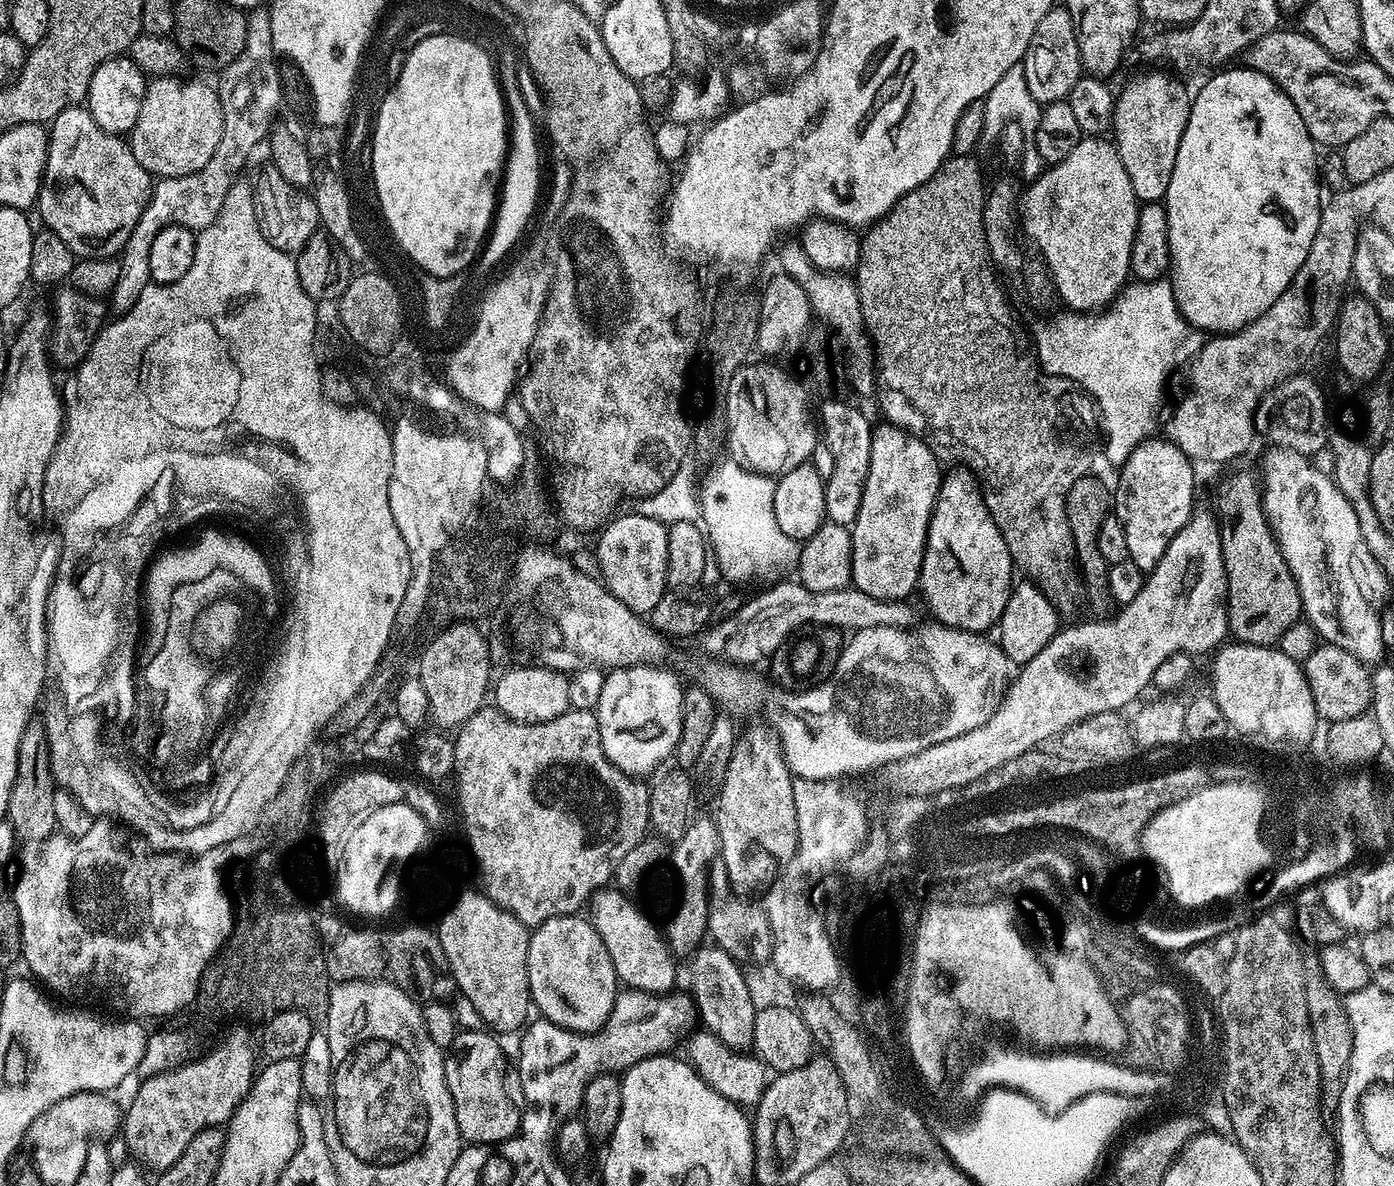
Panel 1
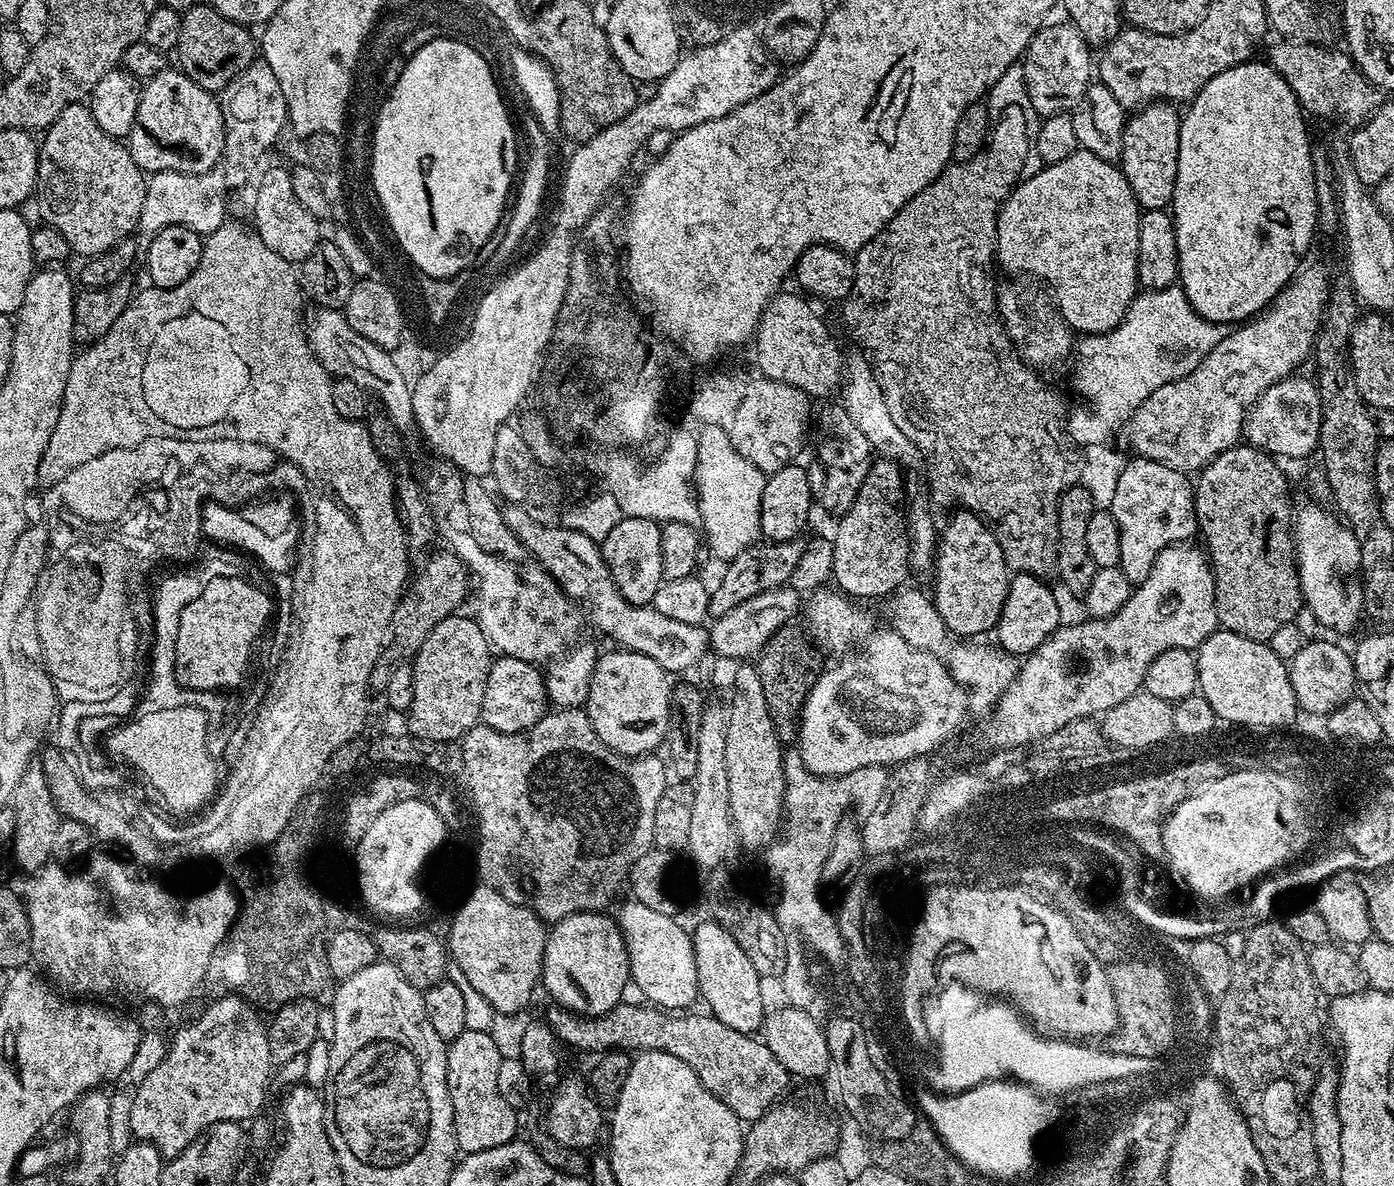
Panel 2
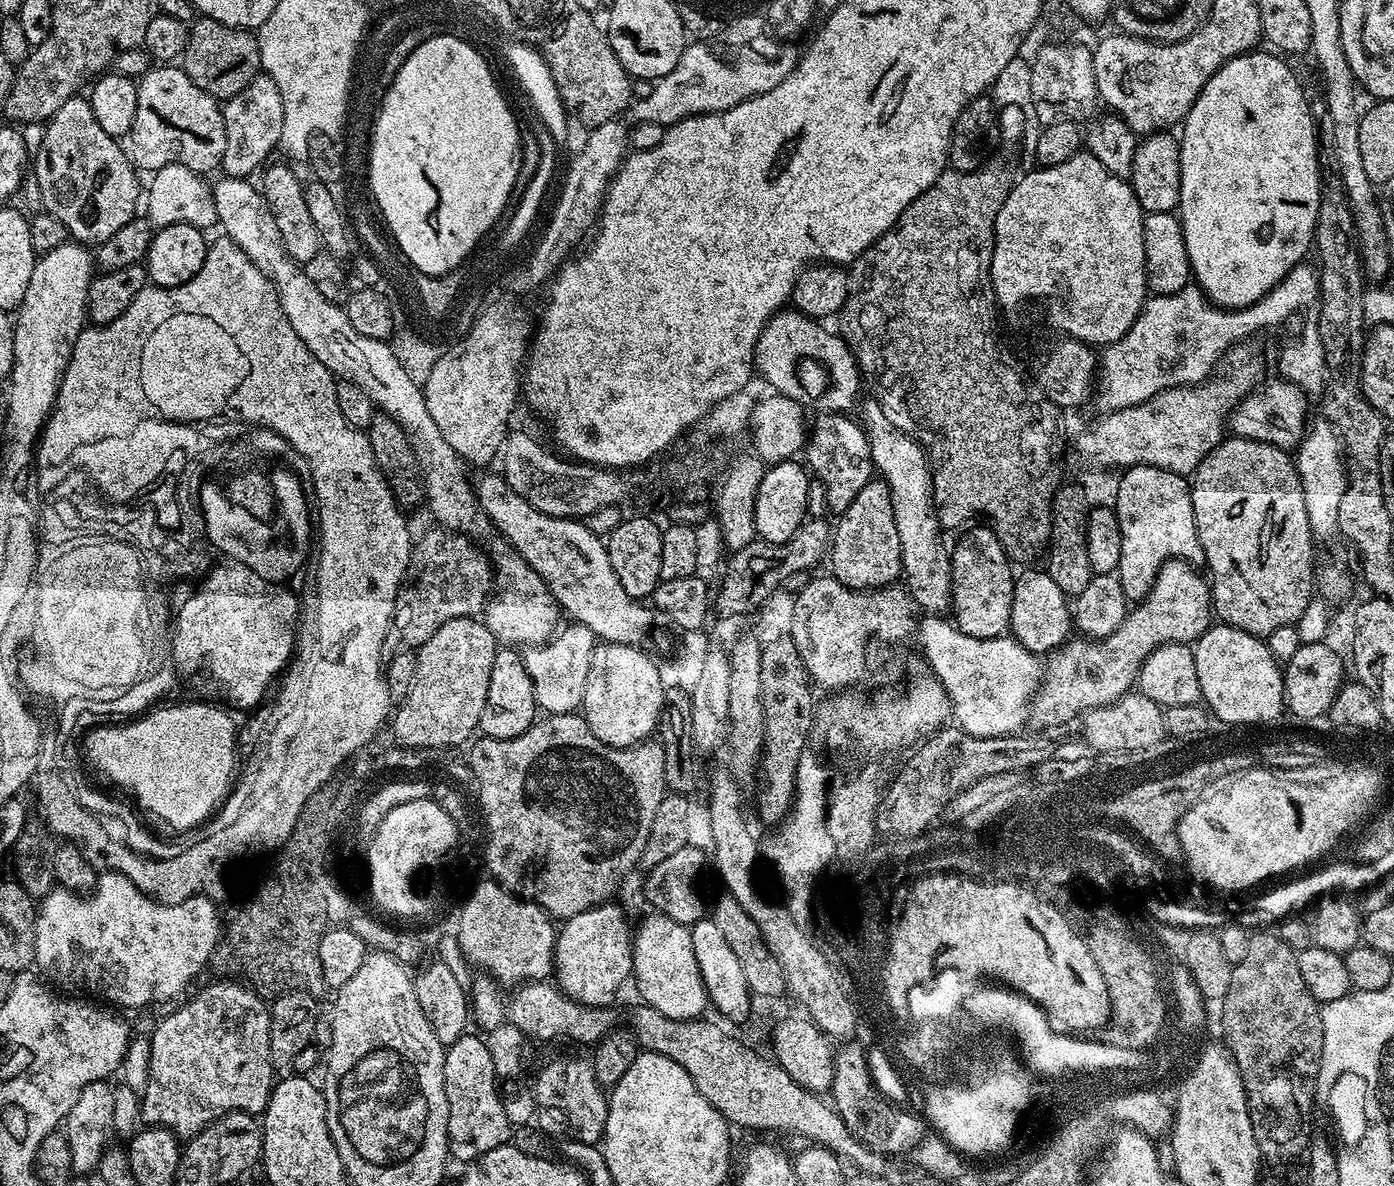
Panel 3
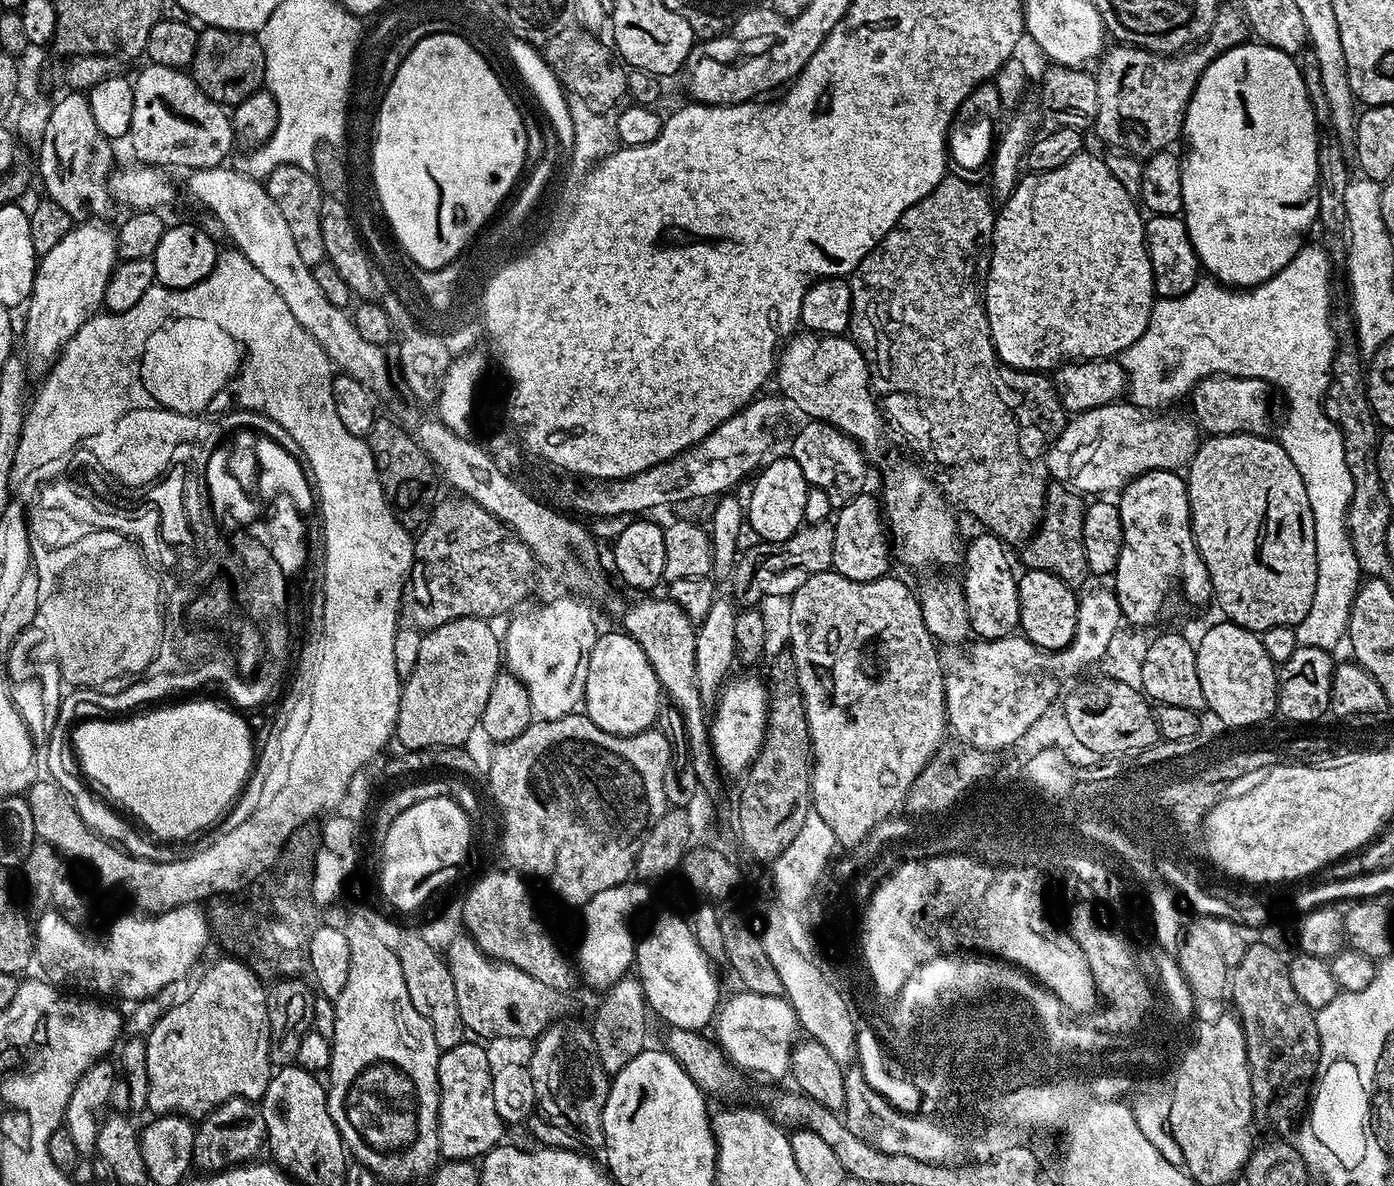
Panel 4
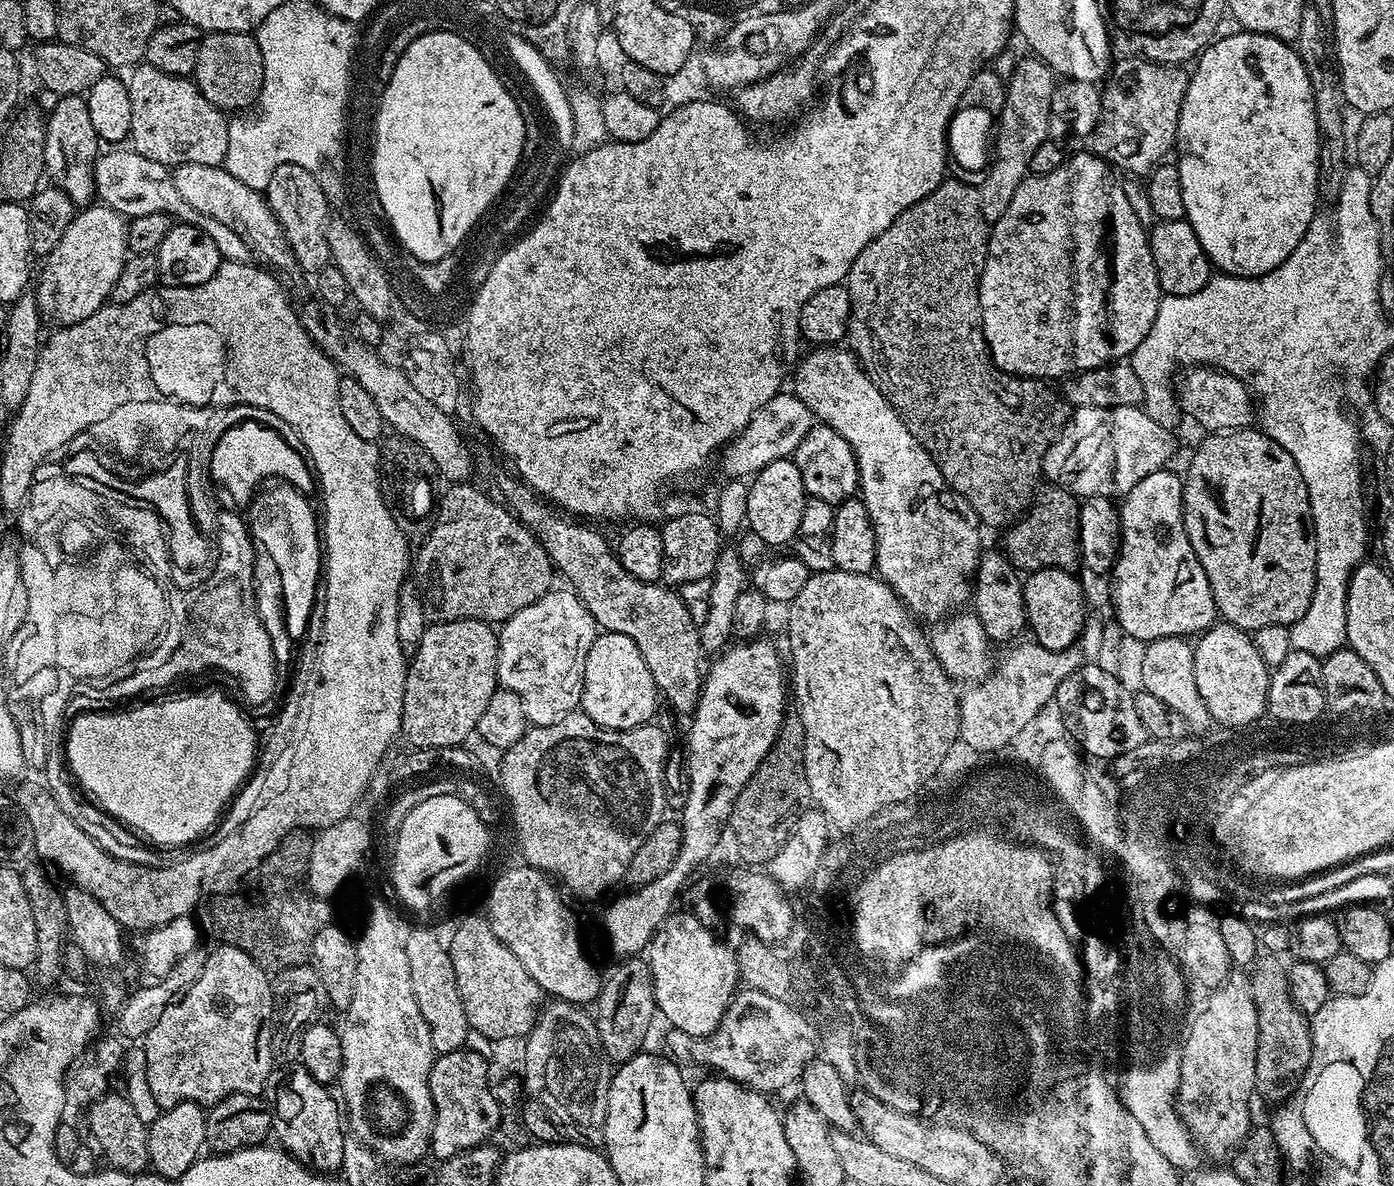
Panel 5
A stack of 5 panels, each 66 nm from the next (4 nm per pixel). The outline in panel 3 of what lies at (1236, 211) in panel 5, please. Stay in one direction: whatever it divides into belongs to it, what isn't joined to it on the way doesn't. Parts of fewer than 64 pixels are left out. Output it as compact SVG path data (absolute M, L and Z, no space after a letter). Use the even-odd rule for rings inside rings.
M1260 51L1246 52L1243 56L1226 62L1204 83L1204 89L1200 91L1198 98L1192 103L1188 115L1182 121L1184 136L1179 137L1180 206L1178 215L1182 234L1186 240L1186 254L1192 267L1192 280L1195 287L1199 288L1216 307L1225 310L1248 308L1254 302L1258 302L1267 292L1274 290L1274 286L1278 286L1282 282L1282 278L1286 278L1286 274L1290 274L1292 268L1307 257L1304 256L1307 252L1309 255L1314 244L1316 219L1320 205L1322 171L1320 172L1320 160L1316 157L1316 124L1312 121L1312 112L1308 109L1304 88L1296 81L1296 76L1292 73L1291 66L1287 64L1287 62L1289 63L1287 59L1281 58L1271 51L1268 51L1269 53Z

